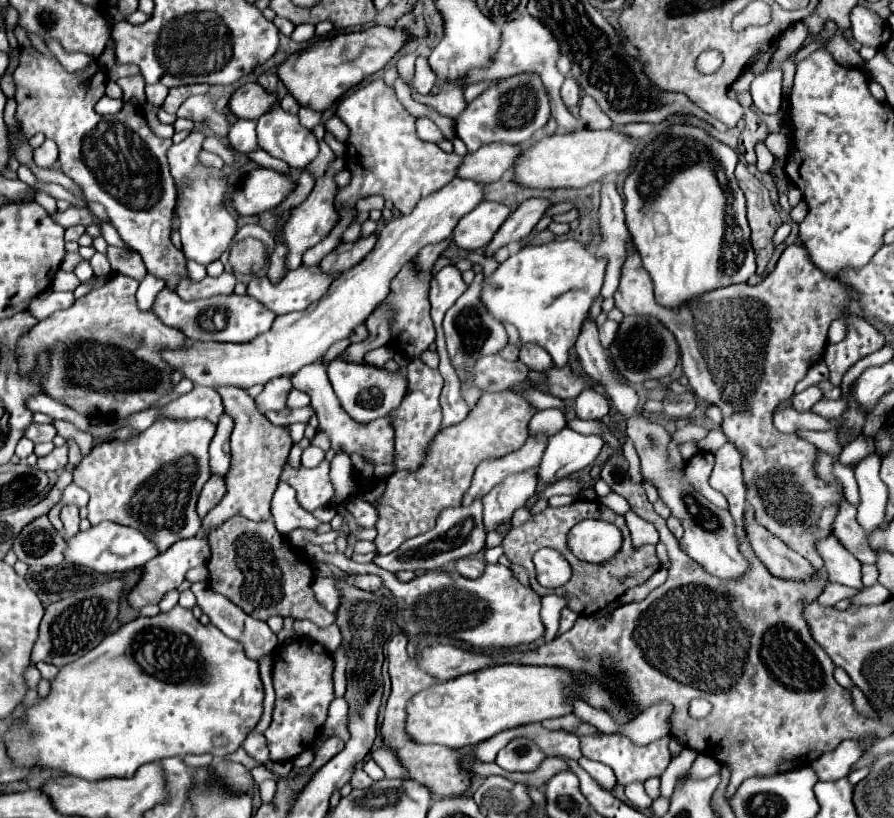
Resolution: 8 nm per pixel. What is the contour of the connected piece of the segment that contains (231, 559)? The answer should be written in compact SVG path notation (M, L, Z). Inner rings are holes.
M234 516L222 528L214 530L208 536L212 558L208 560L210 588L230 602L240 606L246 614L256 610L260 620L270 616L292 616L306 618L320 628L326 628L334 622L334 614L326 612L314 598L312 580L314 568L308 562L310 558L302 550L294 550L288 540L276 530L274 522L252 522L244 516Z

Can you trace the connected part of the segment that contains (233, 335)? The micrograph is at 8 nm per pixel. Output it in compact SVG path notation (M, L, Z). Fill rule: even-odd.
M170 288L158 292L152 312L170 328L178 328L186 338L192 340L214 340L214 342L248 342L258 334L270 330L276 314L270 312L264 304L258 304L252 296L238 294L218 294L200 300L182 300Z

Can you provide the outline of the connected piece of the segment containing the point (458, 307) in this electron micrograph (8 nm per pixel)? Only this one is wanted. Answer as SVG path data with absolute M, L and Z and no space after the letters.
M476 273L474 282L468 286L468 290L456 300L456 304L444 316L444 336L446 336L448 356L450 356L452 366L462 368L464 374L466 374L466 380L460 386L460 392L462 392L462 398L466 400L466 404L470 408L474 408L478 398L482 396L482 390L478 390L478 386L474 386L474 382L472 382L470 370L474 368L478 358L482 358L484 354L496 354L508 342L504 326L498 324L496 320L492 320L492 316L486 312L484 304L480 304L480 286L482 286L483 280L483 273Z

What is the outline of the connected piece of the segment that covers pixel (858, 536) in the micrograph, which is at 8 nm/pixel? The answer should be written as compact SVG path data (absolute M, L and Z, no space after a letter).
M842 500L834 524L836 524L834 536L838 536L840 544L850 554L854 554L856 560L860 560L860 564L874 564L876 562L876 554L872 552L872 548L868 544L868 536L866 536L864 528L856 520L856 508L852 504Z

